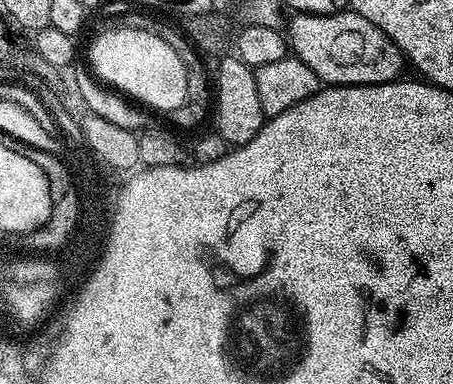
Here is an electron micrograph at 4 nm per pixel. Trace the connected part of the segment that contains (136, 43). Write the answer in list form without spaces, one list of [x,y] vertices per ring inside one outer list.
[[[129,25],[102,31],[90,47],[90,63],[104,82],[139,99],[154,111],[169,113],[185,103],[188,77],[184,61],[176,57],[172,45],[168,45],[168,41],[164,41],[155,31]]]

